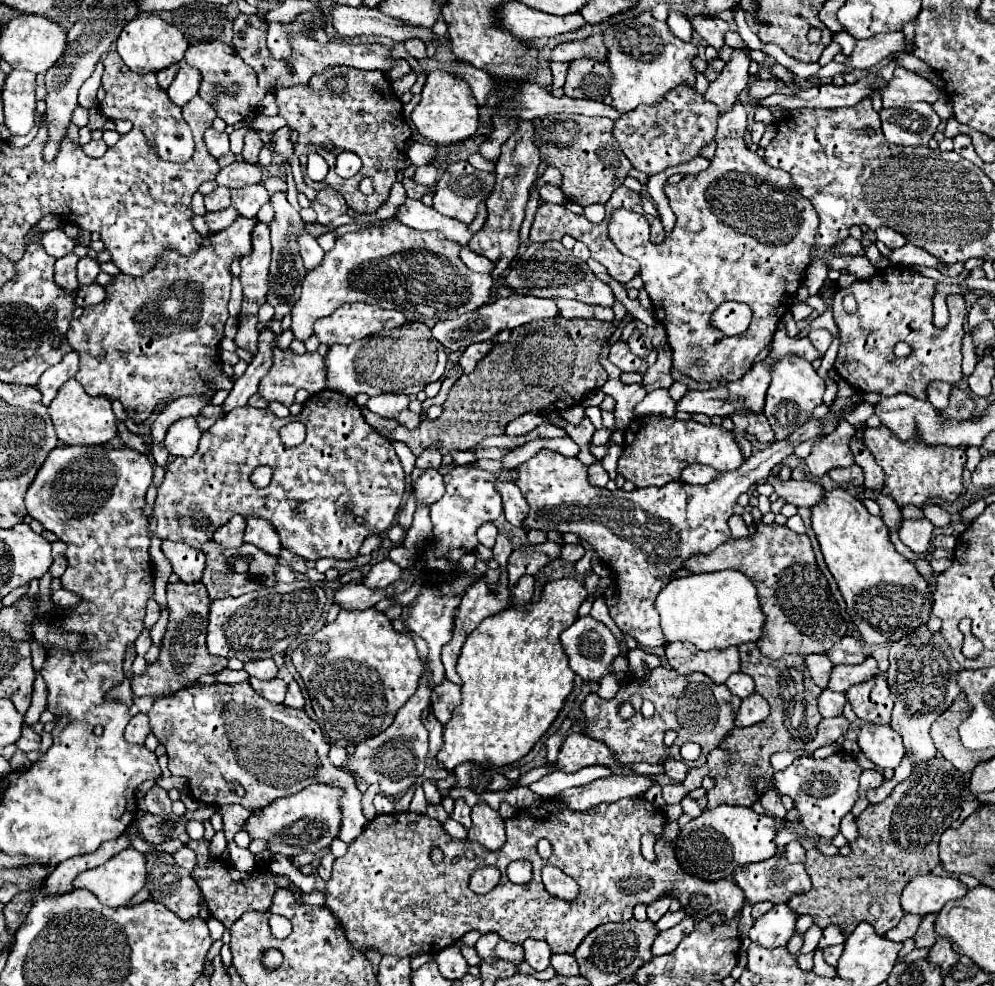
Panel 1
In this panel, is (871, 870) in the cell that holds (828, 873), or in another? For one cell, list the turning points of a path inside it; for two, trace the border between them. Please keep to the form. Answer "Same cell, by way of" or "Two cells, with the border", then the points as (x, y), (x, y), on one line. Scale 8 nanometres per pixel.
Same cell, by way of (849, 873)

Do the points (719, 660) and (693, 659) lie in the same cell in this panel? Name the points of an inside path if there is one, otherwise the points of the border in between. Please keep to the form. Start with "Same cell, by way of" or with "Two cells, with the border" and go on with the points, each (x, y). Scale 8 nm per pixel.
Same cell, by way of (706, 656)

